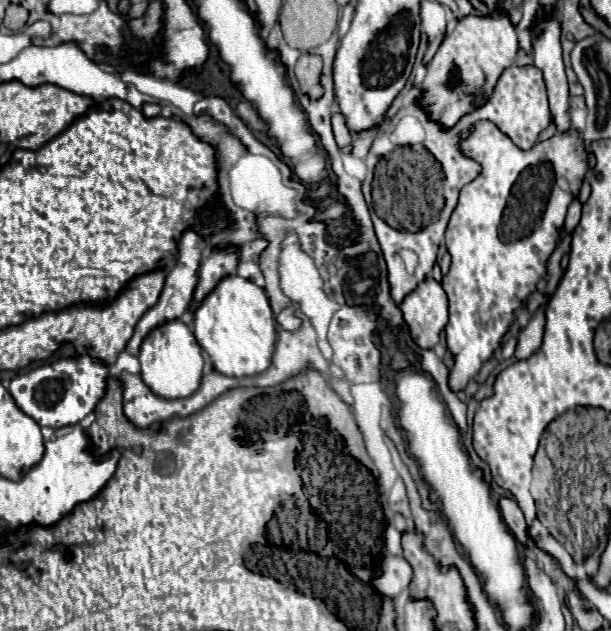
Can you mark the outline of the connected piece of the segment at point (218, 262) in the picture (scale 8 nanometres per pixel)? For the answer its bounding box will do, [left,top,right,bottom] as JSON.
[190,250,238,312]

